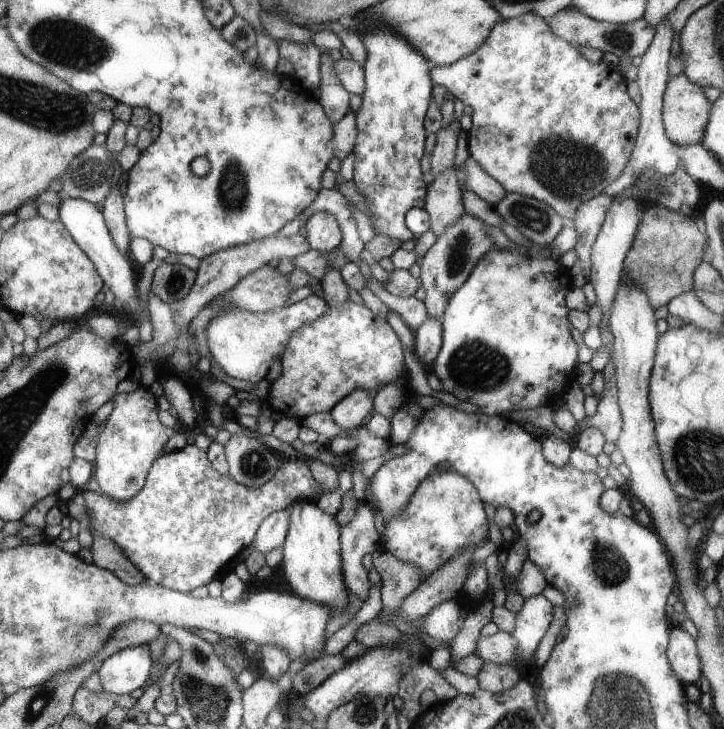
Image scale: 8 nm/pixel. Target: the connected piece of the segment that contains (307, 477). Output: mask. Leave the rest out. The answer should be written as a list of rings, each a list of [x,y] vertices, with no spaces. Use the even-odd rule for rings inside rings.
[[[195,444],[186,445],[175,452],[162,453],[150,468],[142,490],[128,502],[116,502],[100,494],[94,487],[83,490],[82,497],[92,522],[79,521],[81,529],[94,528],[98,534],[104,534],[120,546],[120,550],[137,566],[144,578],[164,588],[183,593],[190,593],[198,586],[207,585],[219,579],[224,570],[237,560],[249,545],[253,544],[259,526],[275,512],[287,509],[294,502],[314,500],[322,492],[322,486],[308,464],[303,459],[285,458],[284,464],[276,470],[275,477],[260,488],[242,486],[231,476],[218,474],[206,452],[196,448]]]

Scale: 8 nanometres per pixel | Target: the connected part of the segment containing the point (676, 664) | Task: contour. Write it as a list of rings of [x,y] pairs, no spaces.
[[[686,625],[673,626],[671,645],[668,646],[668,658],[672,662],[672,670],[679,677],[684,686],[698,684],[703,670],[700,670],[699,650],[696,650],[694,636],[684,632]]]

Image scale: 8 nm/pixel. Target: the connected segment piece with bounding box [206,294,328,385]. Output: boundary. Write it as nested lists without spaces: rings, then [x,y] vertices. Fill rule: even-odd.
[[[312,294],[274,312],[253,313],[238,310],[238,312],[226,312],[222,316],[214,316],[210,319],[206,330],[210,354],[228,376],[256,385],[266,379],[272,362],[275,359],[281,360],[284,346],[288,346],[292,334],[306,322],[314,322],[316,318],[320,318],[326,310],[328,308],[322,297]]]

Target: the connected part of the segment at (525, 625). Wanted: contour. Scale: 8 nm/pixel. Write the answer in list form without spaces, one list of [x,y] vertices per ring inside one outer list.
[[[543,594],[526,598],[520,612],[516,614],[516,628],[512,638],[516,638],[516,654],[520,654],[521,665],[532,662],[533,654],[552,622],[552,602],[548,602]]]

